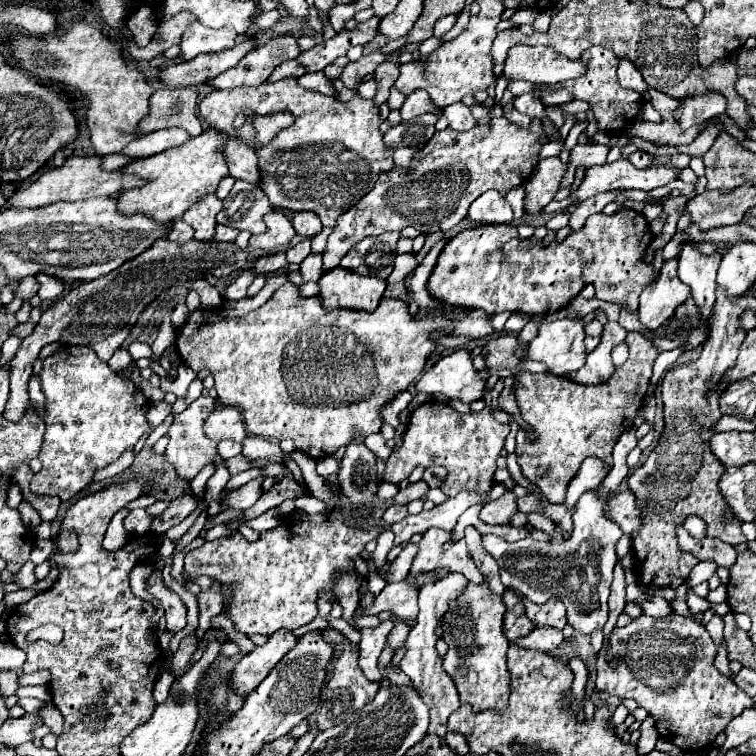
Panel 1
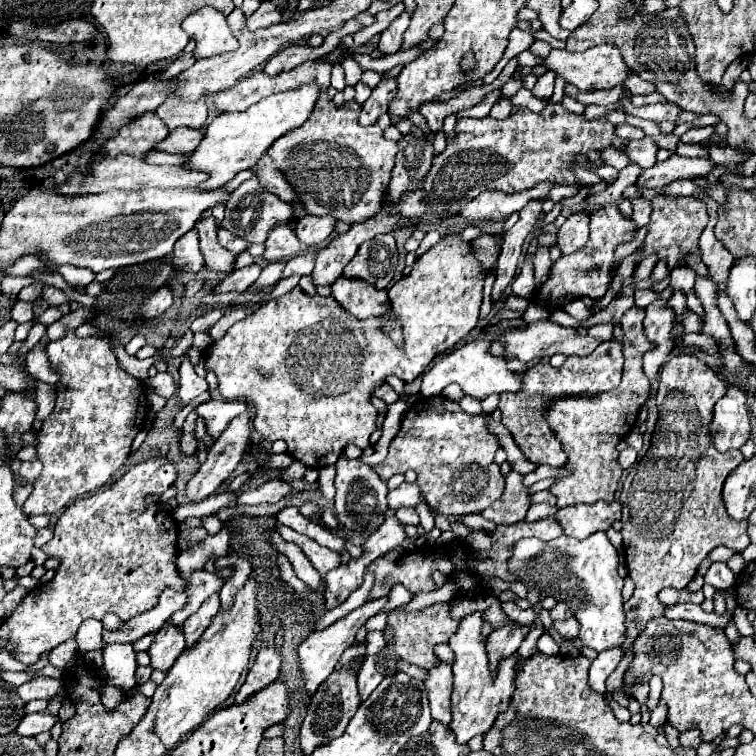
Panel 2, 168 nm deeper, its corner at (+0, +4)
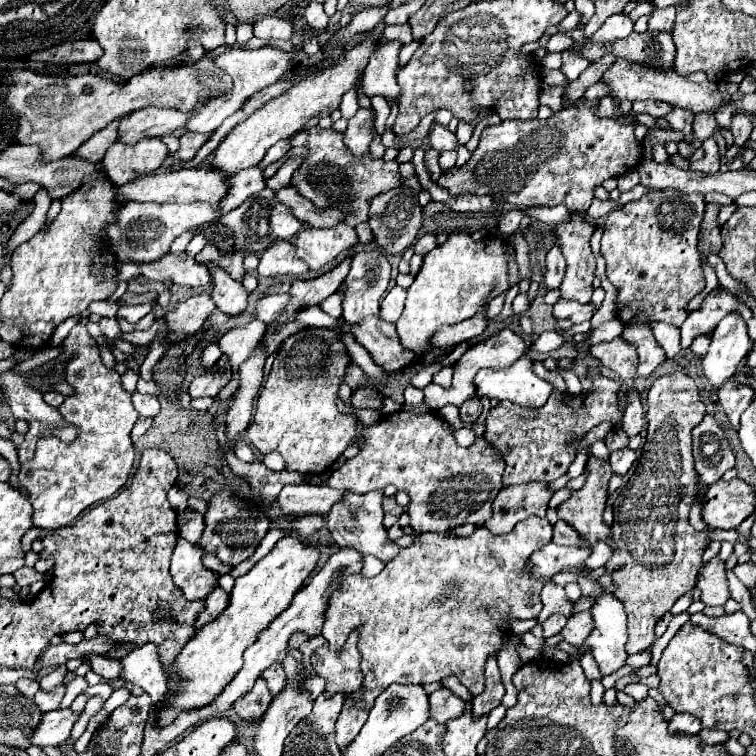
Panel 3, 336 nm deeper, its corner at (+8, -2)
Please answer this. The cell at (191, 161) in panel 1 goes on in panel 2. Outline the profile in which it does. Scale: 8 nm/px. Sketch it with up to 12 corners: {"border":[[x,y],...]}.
{"border":[[320,86],[214,118],[186,164],[220,188],[314,110]]}

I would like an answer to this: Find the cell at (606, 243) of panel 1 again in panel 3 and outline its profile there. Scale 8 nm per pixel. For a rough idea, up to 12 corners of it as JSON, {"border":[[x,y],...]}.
{"border":[[572,218],[556,228],[566,276],[562,298],[592,298],[596,256],[590,236],[596,226]]}

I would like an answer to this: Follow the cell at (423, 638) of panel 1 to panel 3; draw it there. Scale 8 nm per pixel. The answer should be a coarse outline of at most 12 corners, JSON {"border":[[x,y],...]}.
{"border":[[448,688],[428,696],[430,718],[446,724],[460,716],[464,702]]}

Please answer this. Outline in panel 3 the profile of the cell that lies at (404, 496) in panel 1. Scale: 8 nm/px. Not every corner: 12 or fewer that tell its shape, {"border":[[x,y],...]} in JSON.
{"border":[[394,496],[384,498],[384,526],[398,522],[404,508]]}

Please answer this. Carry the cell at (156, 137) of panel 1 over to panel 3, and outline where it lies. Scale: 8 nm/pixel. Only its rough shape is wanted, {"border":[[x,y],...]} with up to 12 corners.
{"border":[[186,132],[180,148],[170,154],[174,160],[190,160],[208,140],[208,134]]}

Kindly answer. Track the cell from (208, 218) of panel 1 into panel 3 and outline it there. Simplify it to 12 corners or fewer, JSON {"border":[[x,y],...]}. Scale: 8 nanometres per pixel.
{"border":[[214,262],[212,300],[226,314],[248,308],[248,292]]}

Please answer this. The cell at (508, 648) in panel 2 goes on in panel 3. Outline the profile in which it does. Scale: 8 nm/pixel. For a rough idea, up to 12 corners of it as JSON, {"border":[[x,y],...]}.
{"border":[[496,654],[486,662],[484,692],[472,698],[476,716],[502,702],[504,686]]}

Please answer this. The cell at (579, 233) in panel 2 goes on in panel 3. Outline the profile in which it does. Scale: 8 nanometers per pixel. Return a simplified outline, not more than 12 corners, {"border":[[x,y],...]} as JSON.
{"border":[[560,244],[546,256],[546,290],[560,286],[566,270]]}

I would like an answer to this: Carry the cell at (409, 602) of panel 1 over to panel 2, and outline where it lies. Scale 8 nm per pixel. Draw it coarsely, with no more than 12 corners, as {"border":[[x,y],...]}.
{"border":[[388,598],[366,602],[298,648],[306,698]]}

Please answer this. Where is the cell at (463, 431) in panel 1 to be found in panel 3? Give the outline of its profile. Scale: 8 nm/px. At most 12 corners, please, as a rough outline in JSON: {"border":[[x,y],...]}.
{"border":[[436,412],[380,418],[322,486],[410,494],[416,532],[482,524],[504,460]]}

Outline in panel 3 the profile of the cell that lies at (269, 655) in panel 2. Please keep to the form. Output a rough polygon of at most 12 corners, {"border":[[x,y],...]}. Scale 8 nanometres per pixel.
{"border":[[260,676],[254,688],[234,702],[238,716],[258,720],[272,694]]}

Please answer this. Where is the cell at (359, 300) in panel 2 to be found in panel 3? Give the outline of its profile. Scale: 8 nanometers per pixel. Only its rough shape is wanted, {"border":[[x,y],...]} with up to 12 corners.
{"border":[[382,316],[360,324],[338,318],[342,332],[372,354],[388,372],[400,370],[412,354],[398,340],[396,326]]}

